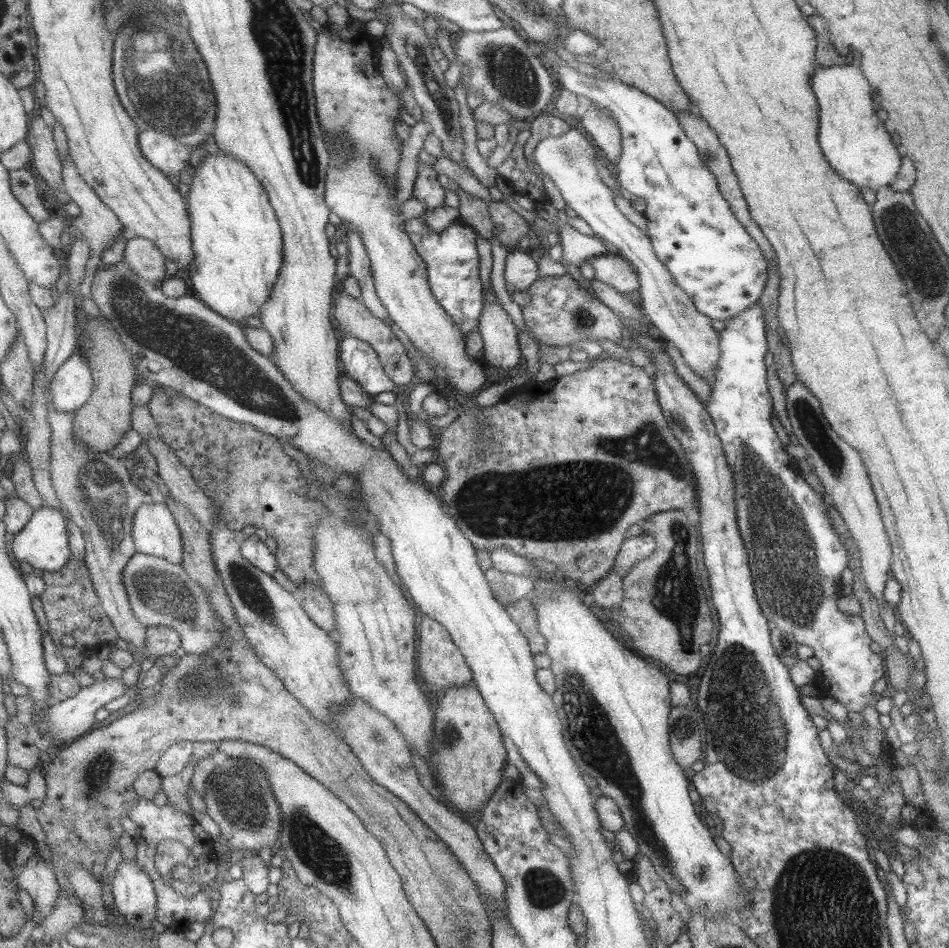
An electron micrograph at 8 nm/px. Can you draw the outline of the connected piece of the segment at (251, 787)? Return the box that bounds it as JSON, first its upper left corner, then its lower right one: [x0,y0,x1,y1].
[202,751,281,850]

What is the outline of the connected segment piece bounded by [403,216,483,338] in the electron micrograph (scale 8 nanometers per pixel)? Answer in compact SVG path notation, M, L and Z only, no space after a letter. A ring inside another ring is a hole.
M421 216L403 222L403 230L426 265L427 283L433 298L449 315L452 324L459 329L463 337L467 338L467 334L476 328L483 304L473 230L457 219L447 224L441 232L429 232Z

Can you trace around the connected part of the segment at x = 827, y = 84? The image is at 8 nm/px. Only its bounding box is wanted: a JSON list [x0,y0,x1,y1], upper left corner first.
[809,62,899,192]

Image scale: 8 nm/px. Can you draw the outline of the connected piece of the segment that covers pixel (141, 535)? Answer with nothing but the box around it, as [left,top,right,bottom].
[134,496,182,564]

